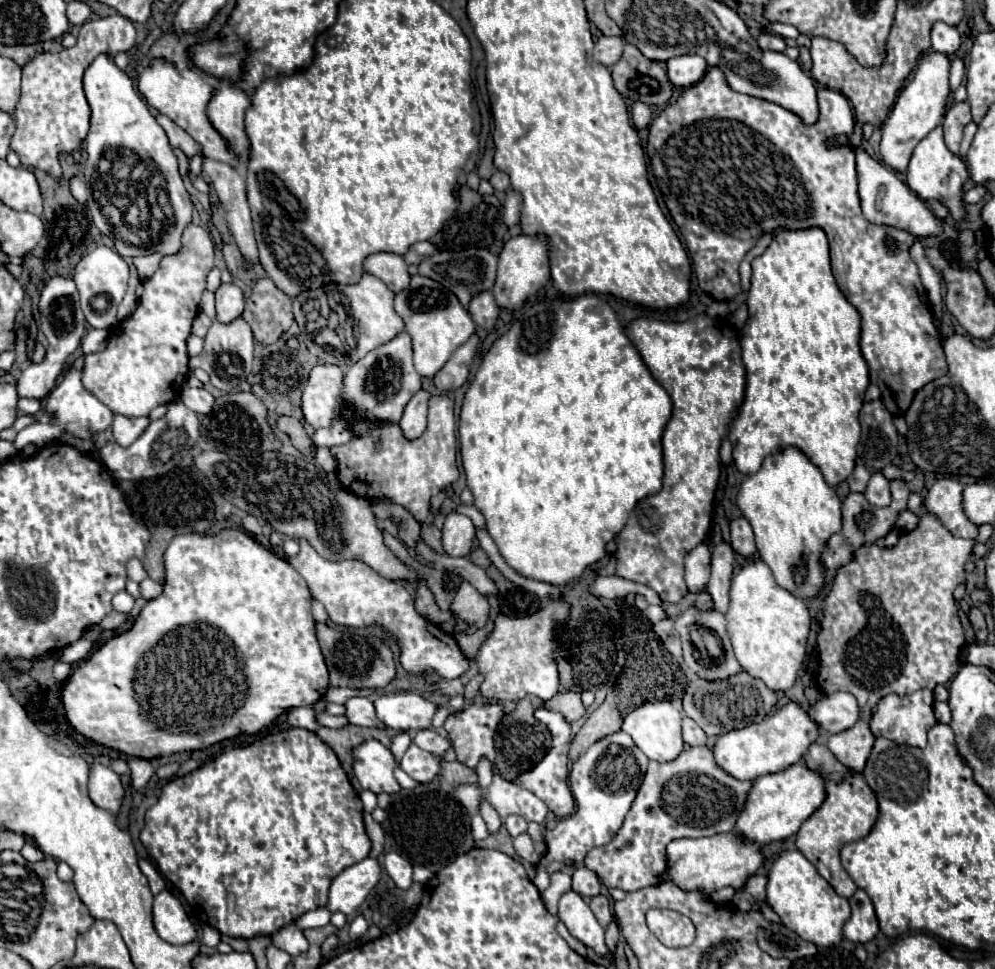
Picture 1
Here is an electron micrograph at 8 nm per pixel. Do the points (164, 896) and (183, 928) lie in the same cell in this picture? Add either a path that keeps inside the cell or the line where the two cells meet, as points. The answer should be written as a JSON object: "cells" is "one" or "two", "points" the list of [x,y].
{"cells":"one","points":[[178,915],[178,925]]}

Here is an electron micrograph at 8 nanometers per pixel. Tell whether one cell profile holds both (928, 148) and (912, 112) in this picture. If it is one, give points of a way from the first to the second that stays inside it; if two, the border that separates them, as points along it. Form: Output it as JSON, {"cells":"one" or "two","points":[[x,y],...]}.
{"cells":"two","points":[[902,176],[907,172],[915,147],[931,131],[933,131],[933,129],[936,129],[939,125],[942,125]]}

